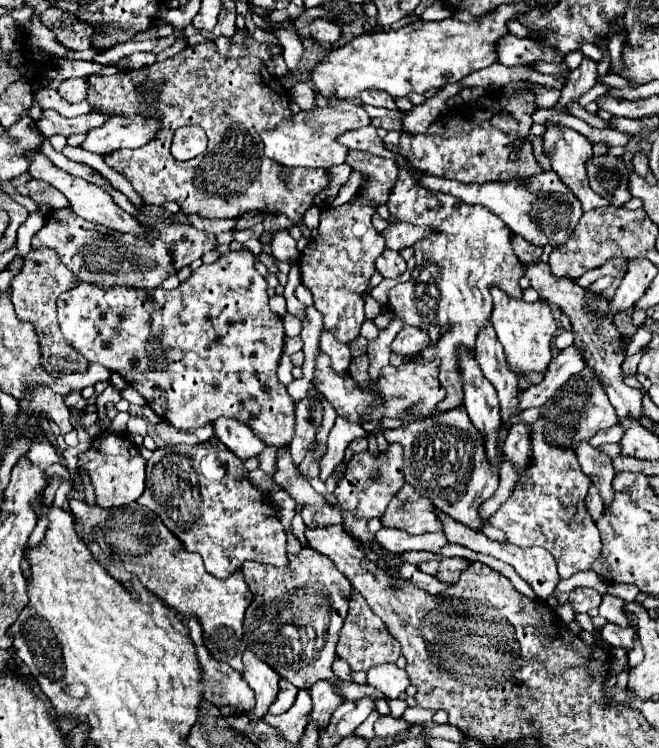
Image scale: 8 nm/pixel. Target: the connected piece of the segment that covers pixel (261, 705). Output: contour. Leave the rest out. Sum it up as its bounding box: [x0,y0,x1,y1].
[242,649,280,719]

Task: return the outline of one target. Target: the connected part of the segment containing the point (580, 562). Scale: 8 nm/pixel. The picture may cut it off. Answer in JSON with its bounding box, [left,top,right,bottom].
[488,369,618,579]

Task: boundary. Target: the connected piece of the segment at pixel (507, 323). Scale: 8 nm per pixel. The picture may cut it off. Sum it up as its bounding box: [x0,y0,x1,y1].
[492,287,556,373]

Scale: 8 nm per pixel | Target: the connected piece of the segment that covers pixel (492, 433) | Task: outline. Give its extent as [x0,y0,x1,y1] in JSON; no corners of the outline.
[460,347,502,465]

